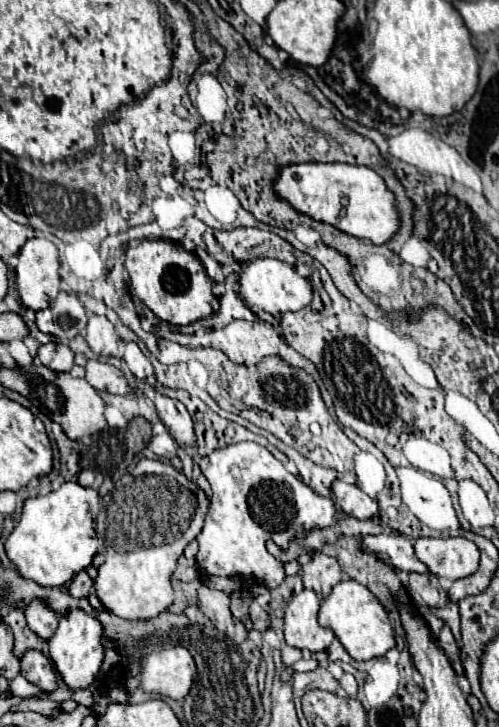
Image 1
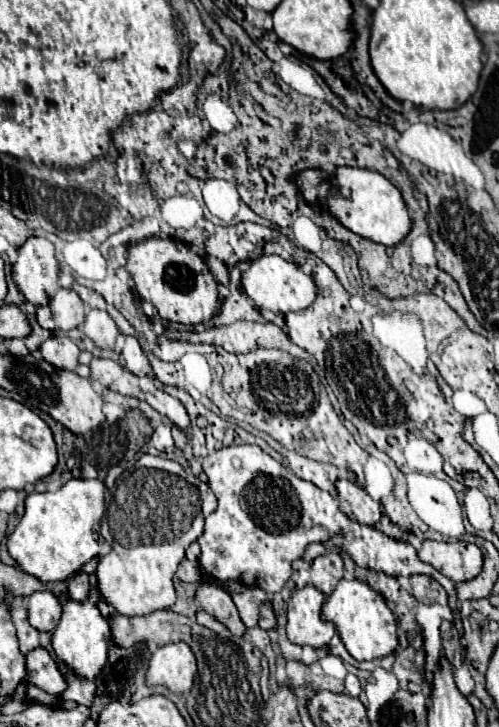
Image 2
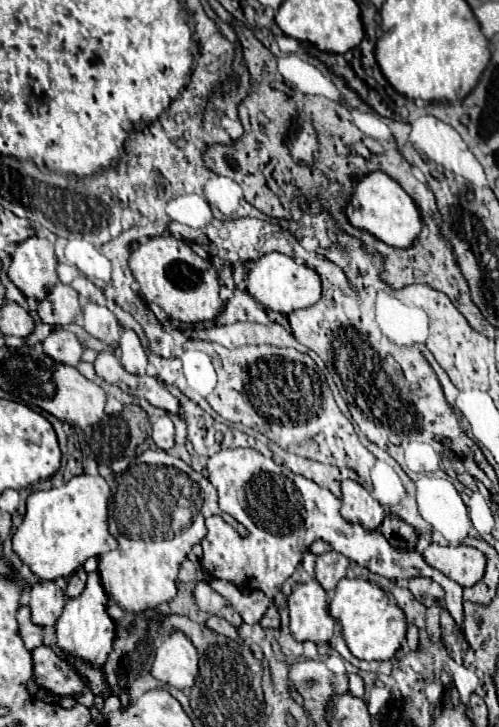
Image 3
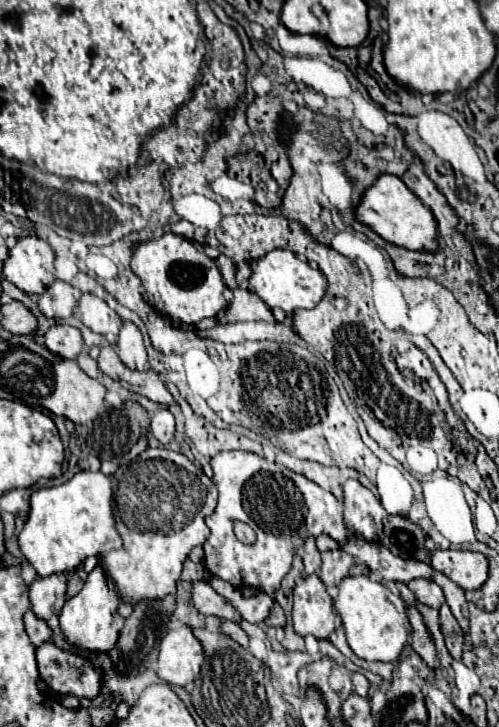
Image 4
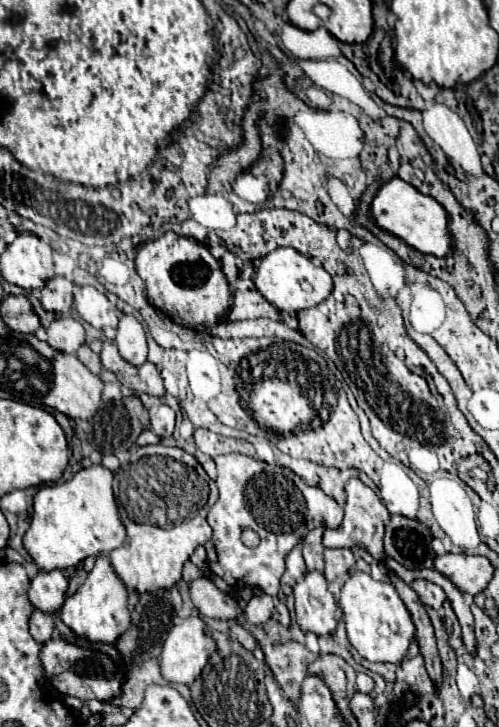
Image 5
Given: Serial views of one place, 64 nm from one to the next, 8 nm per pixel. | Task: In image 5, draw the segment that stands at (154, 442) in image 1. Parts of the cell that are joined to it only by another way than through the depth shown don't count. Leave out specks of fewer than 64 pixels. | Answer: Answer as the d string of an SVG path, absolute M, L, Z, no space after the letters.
M160 404L158 408L154 408L150 412L152 418L152 430L160 436L160 438L170 438L174 432L174 410L166 404Z

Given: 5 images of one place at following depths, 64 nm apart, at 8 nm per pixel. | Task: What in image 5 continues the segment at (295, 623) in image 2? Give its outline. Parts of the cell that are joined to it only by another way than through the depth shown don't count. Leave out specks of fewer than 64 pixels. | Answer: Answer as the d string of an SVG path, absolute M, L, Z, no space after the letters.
M306 572L294 586L296 622L304 632L328 636L336 628L336 600L322 572Z

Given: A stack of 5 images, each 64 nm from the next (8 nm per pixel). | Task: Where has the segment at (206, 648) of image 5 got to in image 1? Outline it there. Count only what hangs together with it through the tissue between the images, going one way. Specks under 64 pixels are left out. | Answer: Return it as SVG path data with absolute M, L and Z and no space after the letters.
M166 648L148 656L142 668L142 688L158 692L174 700L184 700L190 692L196 674L196 664L186 648Z

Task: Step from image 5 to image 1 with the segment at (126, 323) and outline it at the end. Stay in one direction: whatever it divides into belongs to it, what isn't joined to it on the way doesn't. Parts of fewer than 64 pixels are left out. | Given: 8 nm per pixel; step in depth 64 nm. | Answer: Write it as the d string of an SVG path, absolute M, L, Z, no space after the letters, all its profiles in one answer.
M128 342L126 344L126 350L124 350L124 362L128 364L130 372L136 376L136 378L150 378L154 374L154 368L150 364L150 360L142 354L142 350L138 348L136 342Z

